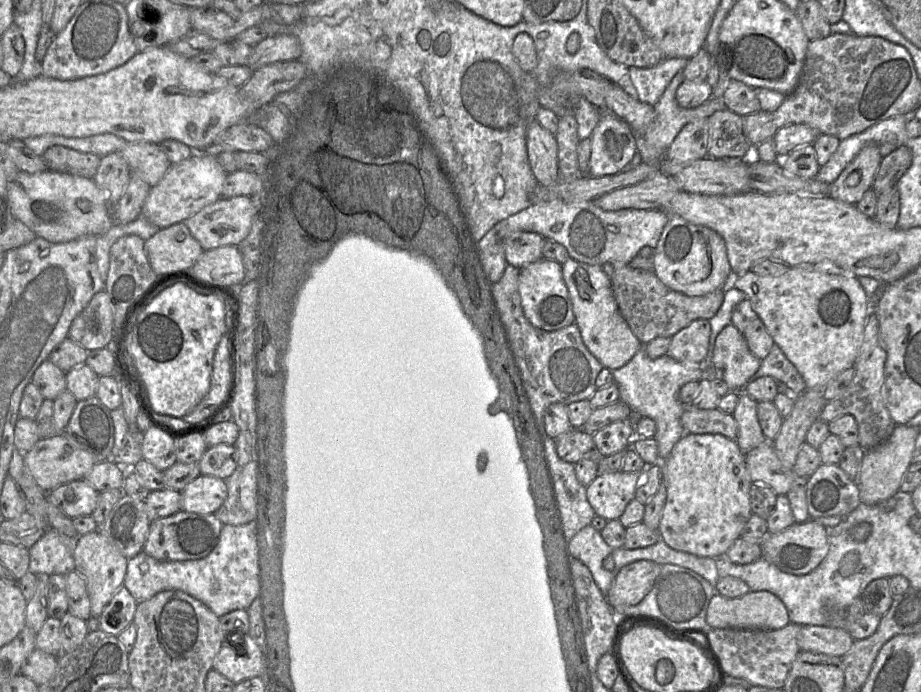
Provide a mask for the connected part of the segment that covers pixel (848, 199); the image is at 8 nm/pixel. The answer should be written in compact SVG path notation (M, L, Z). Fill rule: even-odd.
M876 143L864 146L841 175L830 184L827 195L835 200L856 205L872 188L882 158Z

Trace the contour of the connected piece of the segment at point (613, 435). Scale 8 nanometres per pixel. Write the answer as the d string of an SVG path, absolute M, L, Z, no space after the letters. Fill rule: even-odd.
M617 421L597 431L593 438L598 451L608 457L627 449L635 438L635 433L628 421Z

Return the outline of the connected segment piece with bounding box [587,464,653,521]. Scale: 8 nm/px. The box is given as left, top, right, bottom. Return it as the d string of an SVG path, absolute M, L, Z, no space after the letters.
M646 464L641 471L634 473L625 473L622 470L620 470L612 473L598 474L597 477L591 482L591 484L587 486L587 498L596 516L600 516L607 521L619 519L621 515L624 513L630 501L632 501L635 498L636 490L639 487L639 485L643 480L645 480L648 466L653 466L653 465Z

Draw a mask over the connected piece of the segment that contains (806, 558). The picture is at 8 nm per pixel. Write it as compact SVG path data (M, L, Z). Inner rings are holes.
M814 519L793 523L775 534L767 534L761 542L762 557L786 573L804 575L816 569L829 551L829 530Z

